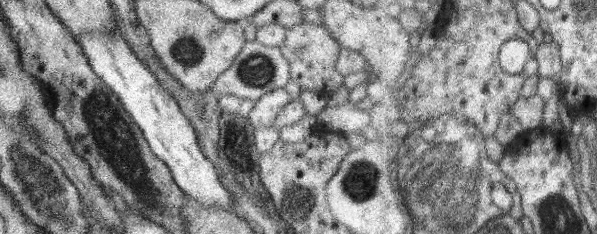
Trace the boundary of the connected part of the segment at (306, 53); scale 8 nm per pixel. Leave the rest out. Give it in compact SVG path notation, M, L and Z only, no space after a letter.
M298 24L285 32L285 41L280 47L289 62L289 73L302 91L317 89L341 89L347 84L347 76L337 67L342 45L321 24Z

